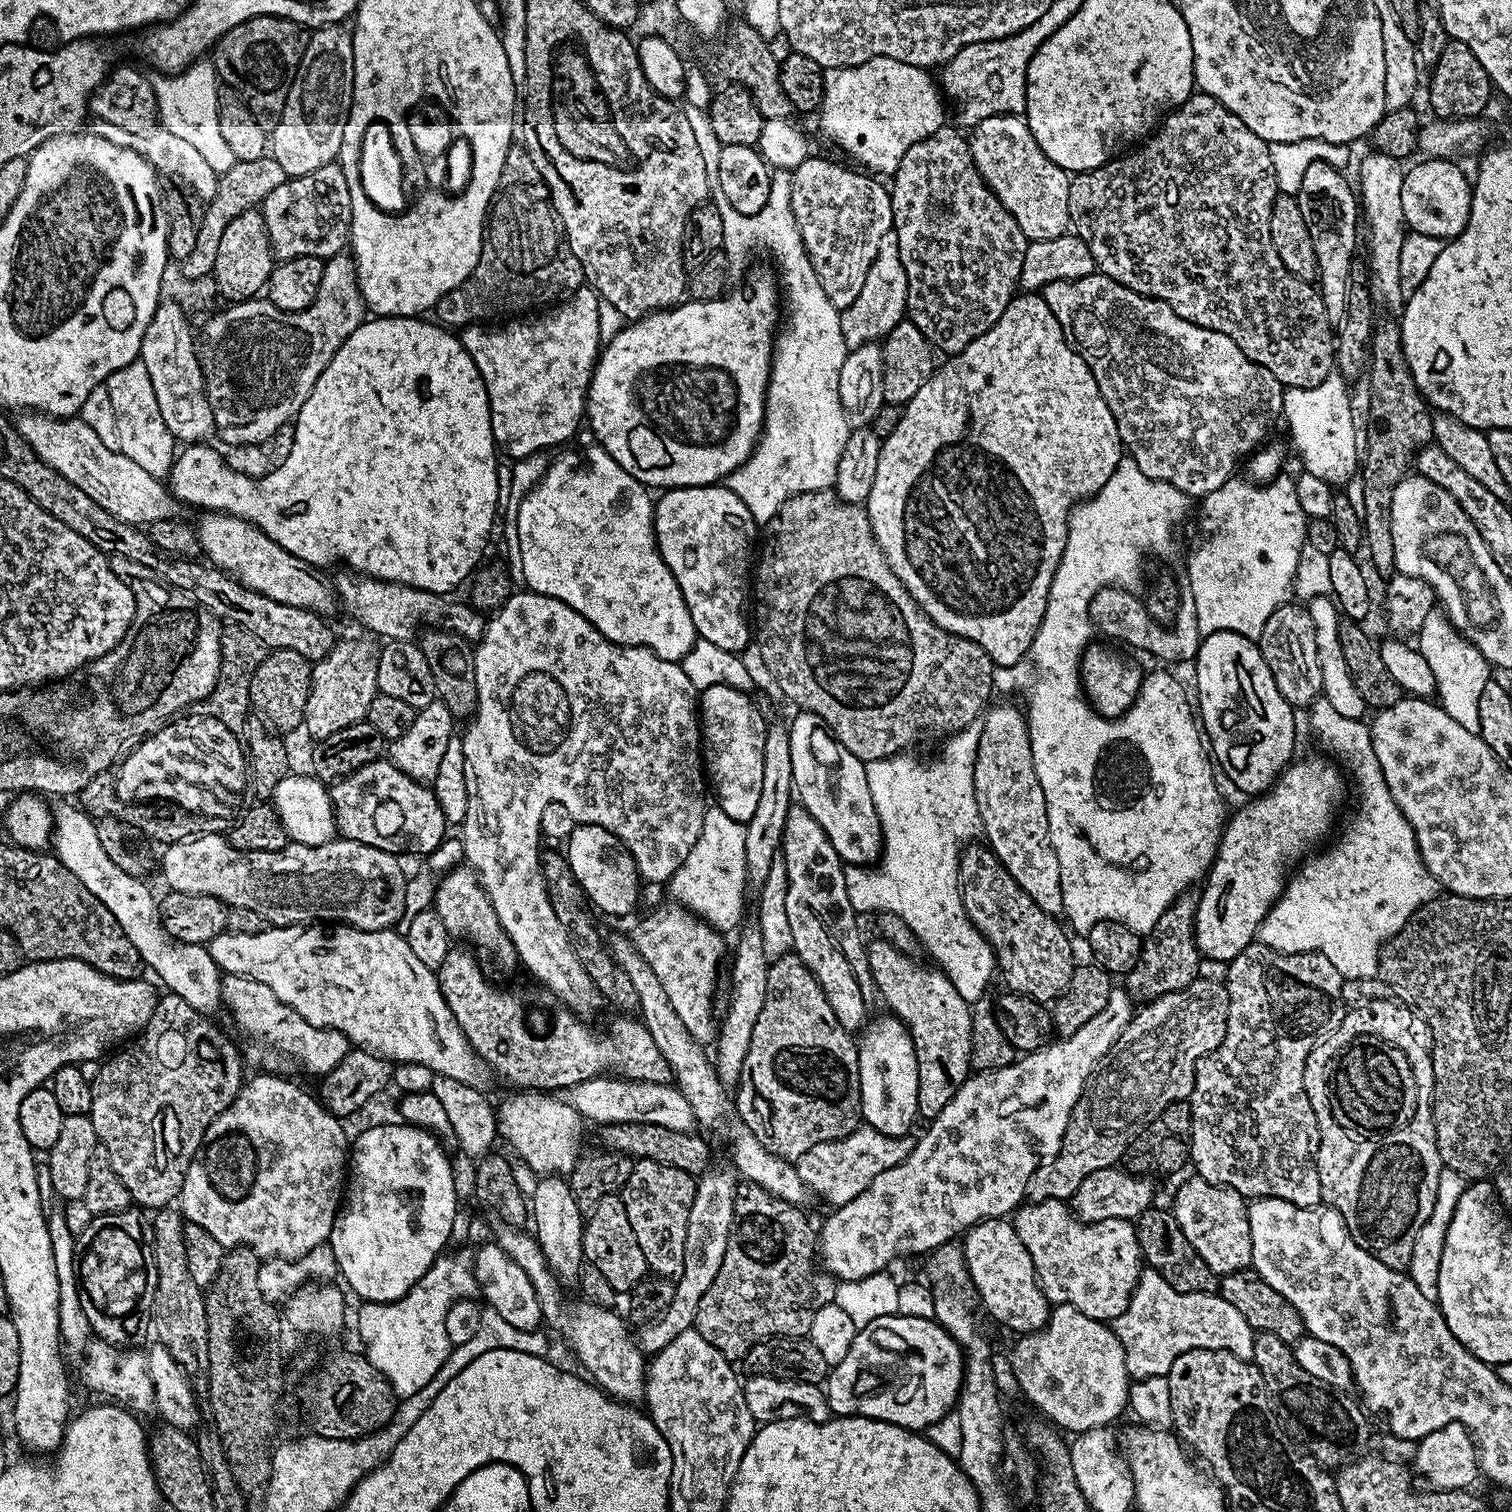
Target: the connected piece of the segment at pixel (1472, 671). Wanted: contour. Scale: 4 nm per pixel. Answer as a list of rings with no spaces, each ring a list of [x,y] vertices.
[[[1434,610],[1426,614],[1417,635],[1416,646],[1421,651],[1427,651],[1428,640],[1436,647],[1434,655],[1434,671],[1436,674],[1435,695],[1439,703],[1466,730],[1474,733],[1480,731],[1480,719],[1478,718],[1478,702],[1482,698],[1482,690],[1490,683],[1490,665],[1484,655],[1474,647],[1467,638],[1458,633],[1457,625],[1449,622],[1443,611]]]

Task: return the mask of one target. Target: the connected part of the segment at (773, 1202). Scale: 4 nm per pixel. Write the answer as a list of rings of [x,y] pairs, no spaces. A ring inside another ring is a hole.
[[[737,1183],[726,1254],[710,1290],[706,1290],[706,1294],[702,1294],[702,1302],[698,1302],[694,1325],[696,1332],[702,1334],[702,1338],[706,1338],[706,1342],[710,1342],[710,1346],[714,1346],[714,1350],[721,1352],[728,1360],[743,1361],[757,1342],[768,1340],[771,1336],[807,1337],[810,1326],[814,1326],[814,1314],[836,1299],[838,1281],[818,1267],[818,1236],[814,1224],[812,1228],[811,1222],[800,1212],[803,1211],[797,1205],[770,1194],[762,1186]],[[728,1292],[748,1293],[737,1300],[728,1300]]]

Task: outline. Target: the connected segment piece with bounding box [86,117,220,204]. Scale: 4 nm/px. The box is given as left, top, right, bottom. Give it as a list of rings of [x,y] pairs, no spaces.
[[[93,117],[87,123],[86,128],[95,136],[105,138],[116,146],[123,146],[142,154],[159,175],[182,178],[190,186],[197,199],[203,203],[207,204],[212,201],[217,193],[220,174],[207,163],[206,158],[202,157],[202,154],[199,154],[193,145],[187,143],[178,134],[169,132],[163,126],[154,127],[142,134],[131,134],[130,130],[120,129],[118,126],[111,125],[110,122],[106,122],[105,119]]]

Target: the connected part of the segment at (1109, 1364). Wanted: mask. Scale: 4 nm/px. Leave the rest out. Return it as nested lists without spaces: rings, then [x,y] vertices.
[[[1069,1303],[1055,1305],[1048,1323],[1038,1332],[1021,1335],[1010,1354],[1012,1376],[1025,1398],[1057,1429],[1068,1434],[1111,1425],[1128,1408],[1128,1389],[1131,1377],[1125,1360],[1125,1348],[1113,1327],[1082,1314]]]

